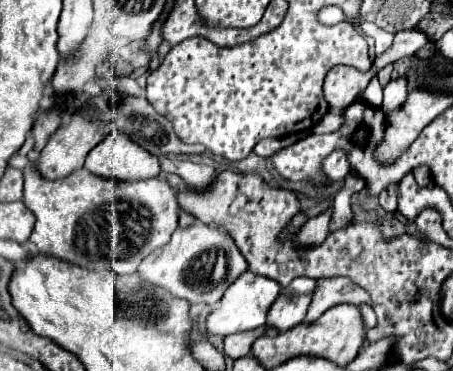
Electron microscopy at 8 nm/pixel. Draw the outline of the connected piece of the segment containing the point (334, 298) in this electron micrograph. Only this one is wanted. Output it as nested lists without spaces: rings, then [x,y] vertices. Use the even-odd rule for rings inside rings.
[[[349,278],[317,280],[315,294],[311,296],[311,306],[307,308],[307,314],[305,314],[305,322],[317,320],[325,310],[341,302],[361,304],[361,302],[371,302],[371,300],[369,300],[369,294],[365,294],[365,290],[355,286]]]

